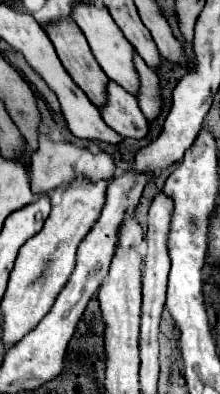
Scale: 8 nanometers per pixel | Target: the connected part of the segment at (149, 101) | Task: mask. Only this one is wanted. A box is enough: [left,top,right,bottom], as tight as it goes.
[135,54,163,124]

